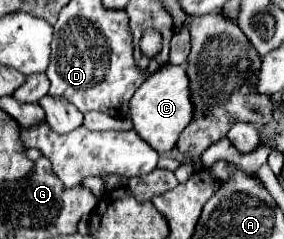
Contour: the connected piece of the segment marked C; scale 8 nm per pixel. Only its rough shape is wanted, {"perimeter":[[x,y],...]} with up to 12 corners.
{"perimeter":[[166,65],[130,99],[134,131],[168,153],[192,119],[186,69]]}

